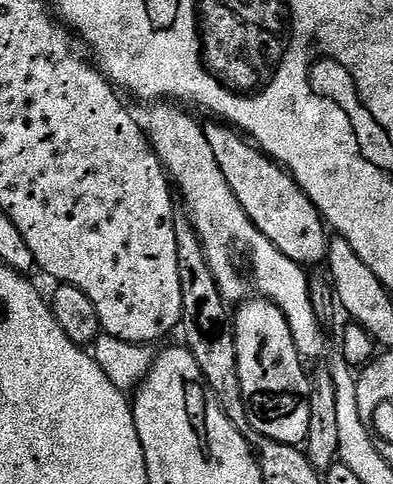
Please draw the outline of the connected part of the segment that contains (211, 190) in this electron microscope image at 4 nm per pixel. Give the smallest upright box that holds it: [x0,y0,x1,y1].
[142,102,326,355]

